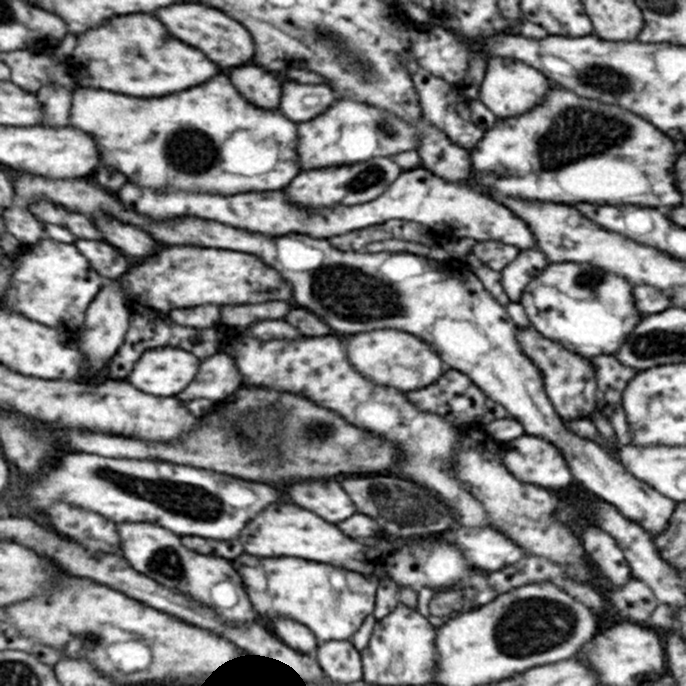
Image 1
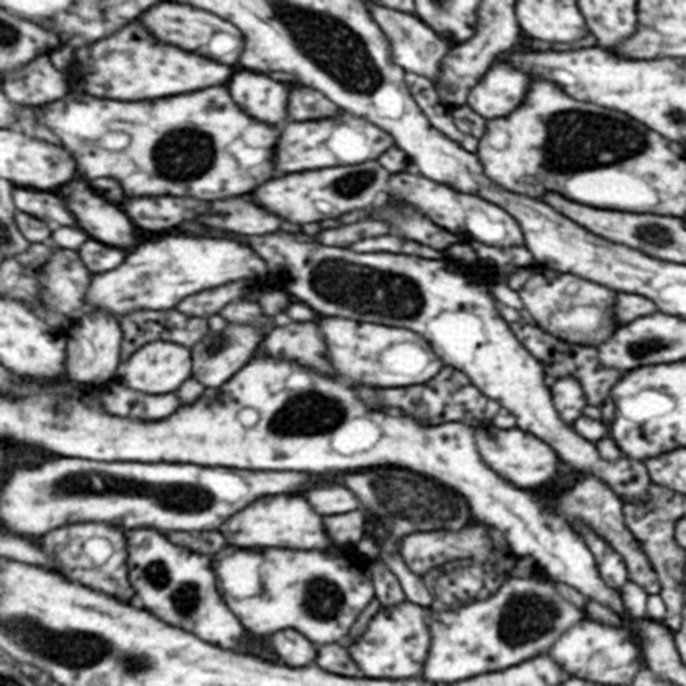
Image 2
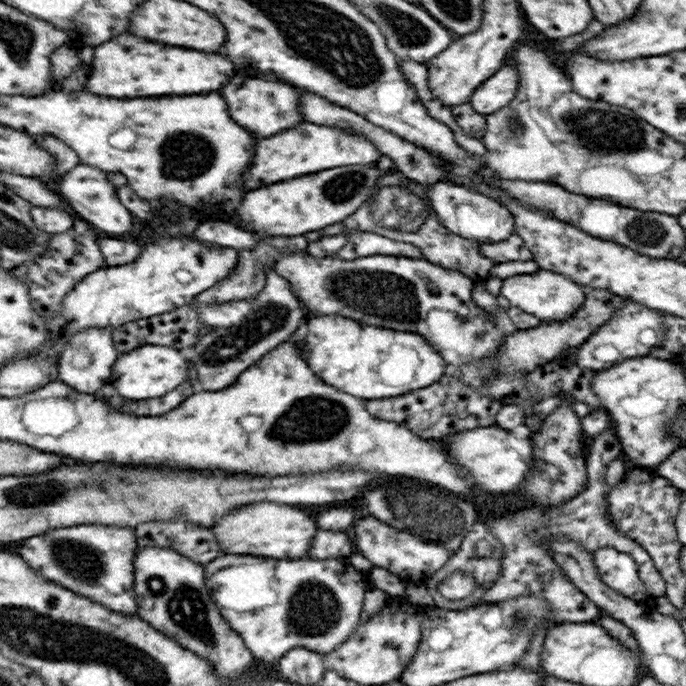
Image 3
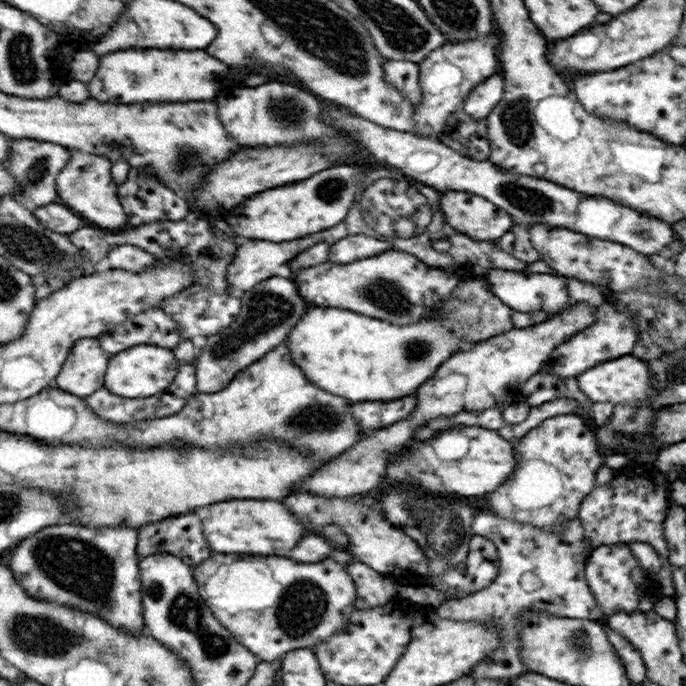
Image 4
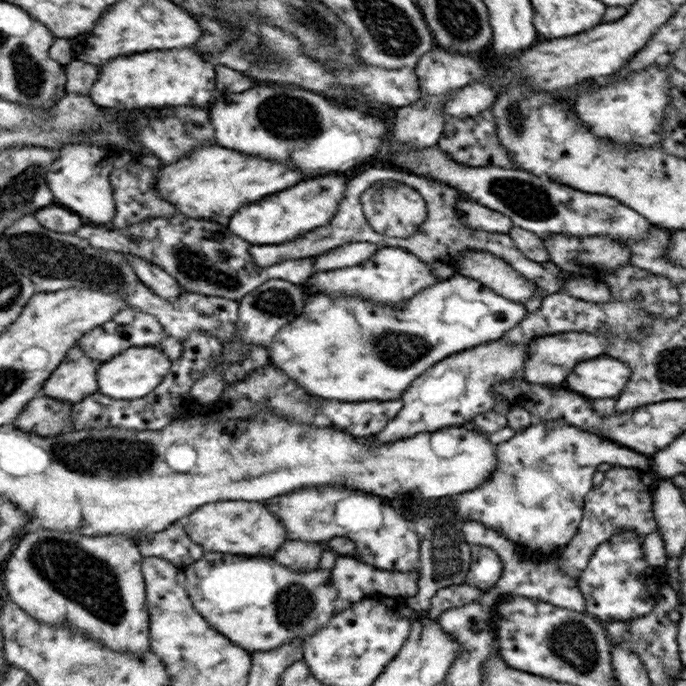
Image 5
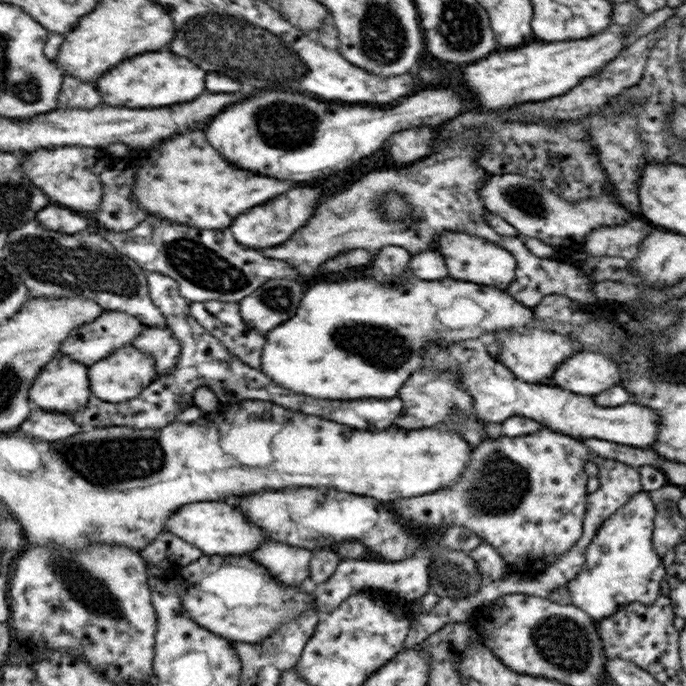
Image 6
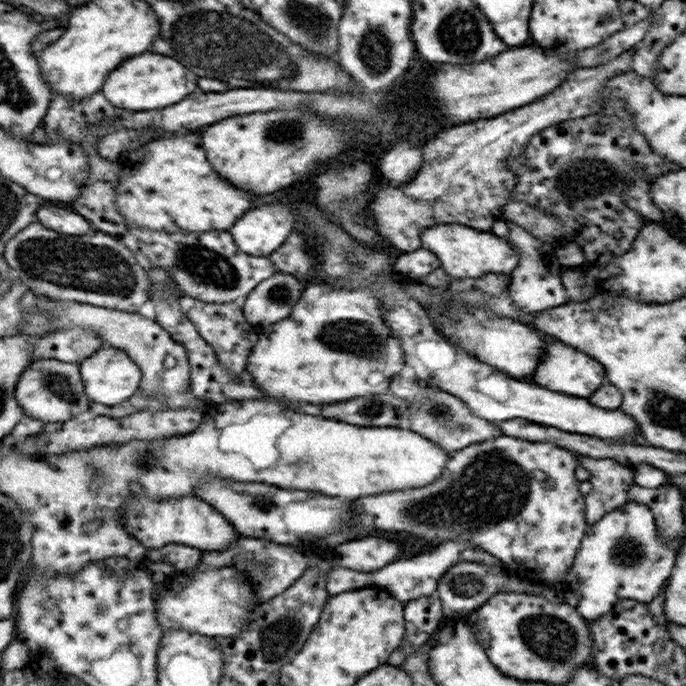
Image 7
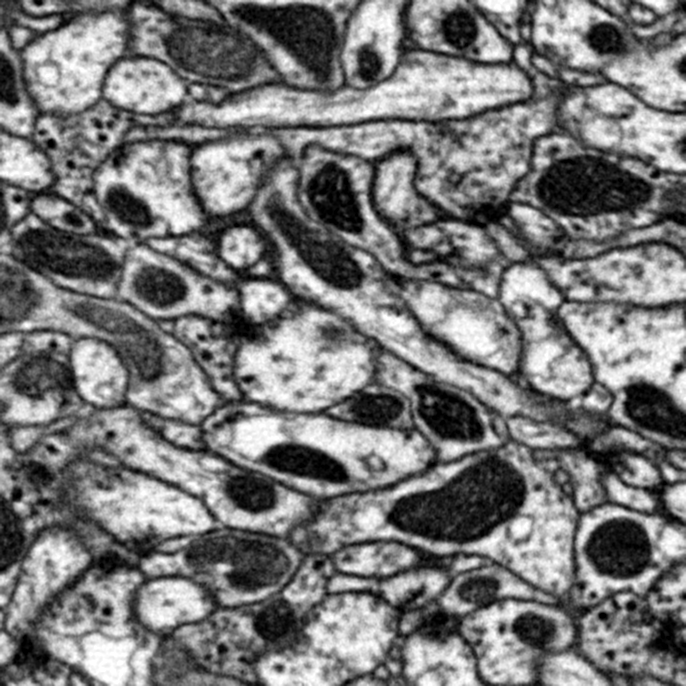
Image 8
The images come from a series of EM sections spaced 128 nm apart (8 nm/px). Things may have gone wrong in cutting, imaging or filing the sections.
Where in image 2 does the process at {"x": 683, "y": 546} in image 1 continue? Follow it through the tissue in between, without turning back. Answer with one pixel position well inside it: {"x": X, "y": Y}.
{"x": 654, "y": 525}

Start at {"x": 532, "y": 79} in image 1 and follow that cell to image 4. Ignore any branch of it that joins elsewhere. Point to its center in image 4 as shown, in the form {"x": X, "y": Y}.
{"x": 481, "y": 99}

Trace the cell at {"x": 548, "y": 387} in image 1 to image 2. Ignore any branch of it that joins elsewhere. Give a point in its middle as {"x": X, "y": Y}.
{"x": 568, "y": 398}

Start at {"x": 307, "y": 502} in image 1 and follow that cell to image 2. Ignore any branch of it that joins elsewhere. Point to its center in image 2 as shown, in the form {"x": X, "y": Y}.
{"x": 329, "y": 500}

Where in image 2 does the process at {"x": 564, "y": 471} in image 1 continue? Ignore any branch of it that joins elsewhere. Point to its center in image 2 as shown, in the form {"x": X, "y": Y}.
{"x": 516, "y": 456}

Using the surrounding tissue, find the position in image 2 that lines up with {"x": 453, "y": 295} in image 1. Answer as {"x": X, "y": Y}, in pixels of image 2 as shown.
{"x": 458, "y": 295}

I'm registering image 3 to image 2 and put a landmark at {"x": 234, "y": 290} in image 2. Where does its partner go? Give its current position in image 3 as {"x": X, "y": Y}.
{"x": 240, "y": 297}

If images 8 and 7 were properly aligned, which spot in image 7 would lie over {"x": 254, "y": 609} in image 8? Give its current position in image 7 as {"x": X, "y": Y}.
{"x": 254, "y": 616}

